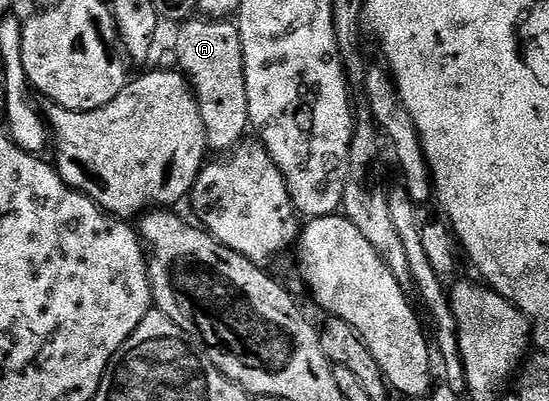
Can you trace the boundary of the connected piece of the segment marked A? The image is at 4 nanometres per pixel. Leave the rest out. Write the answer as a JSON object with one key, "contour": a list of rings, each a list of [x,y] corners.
{"contour":[[[194,16],[183,21],[178,30],[178,63],[177,69],[185,74],[194,99],[200,110],[200,120],[206,129],[206,145],[211,151],[225,152],[234,149],[247,137],[250,126],[248,112],[248,92],[244,84],[244,48],[240,44],[240,32],[237,25],[230,20],[215,20],[205,16]]]}

